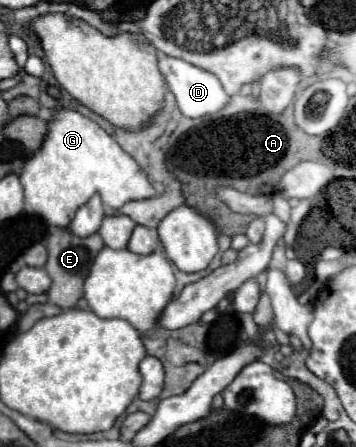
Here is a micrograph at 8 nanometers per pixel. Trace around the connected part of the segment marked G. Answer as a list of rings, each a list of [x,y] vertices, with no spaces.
[[[62,109],[48,123],[48,135],[36,155],[28,159],[20,173],[26,203],[48,225],[68,227],[78,207],[88,203],[94,193],[100,195],[106,209],[120,209],[128,201],[152,199],[162,193],[140,165],[92,119],[72,109]]]

